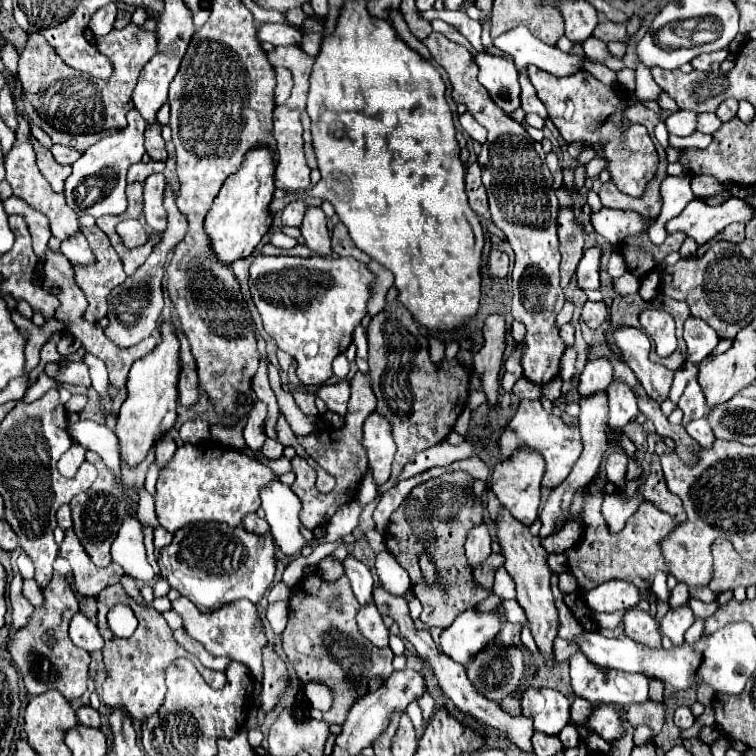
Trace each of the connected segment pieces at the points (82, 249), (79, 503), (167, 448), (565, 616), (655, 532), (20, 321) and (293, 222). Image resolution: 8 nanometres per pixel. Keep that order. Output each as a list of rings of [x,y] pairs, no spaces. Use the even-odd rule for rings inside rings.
[[[81,235],[77,241],[65,241],[61,243],[61,253],[73,263],[73,265],[91,265],[93,263],[93,251],[89,249],[87,239]]]
[[[87,451],[87,461],[93,463],[99,471],[99,477],[95,479],[95,483],[89,487],[89,491],[79,493],[77,497],[73,497],[71,501],[71,513],[73,513],[73,529],[81,541],[81,545],[85,547],[85,551],[89,553],[91,561],[97,567],[105,567],[111,563],[111,555],[109,555],[109,547],[113,543],[113,539],[117,537],[117,531],[121,527],[121,519],[125,513],[125,497],[121,493],[121,489],[117,489],[115,485],[115,475],[103,465],[101,457],[97,453]]]
[[[167,433],[165,437],[161,437],[161,441],[157,441],[157,449],[155,449],[155,463],[157,463],[157,467],[159,467],[159,469],[163,469],[163,467],[171,461],[171,457],[173,457],[175,449],[177,449],[177,445],[175,445],[175,441],[169,437],[169,433]]]
[[[557,575],[551,577],[551,587],[553,587],[553,597],[555,597],[555,605],[559,611],[559,637],[561,639],[573,639],[575,635],[583,633],[583,627],[579,625],[579,621],[575,619],[573,611],[565,605],[563,601],[563,593],[557,587]]]
[[[577,491],[575,499],[573,499],[573,507],[571,511],[557,521],[557,527],[569,519],[571,515],[575,515],[577,511],[583,511],[583,523],[585,523],[585,535],[583,541],[565,551],[565,555],[569,557],[567,565],[569,565],[569,573],[577,579],[579,589],[581,591],[591,591],[597,585],[611,581],[611,579],[623,579],[633,583],[641,593],[647,593],[651,589],[655,571],[667,571],[665,563],[663,563],[663,555],[659,549],[659,541],[669,535],[669,529],[673,529],[677,523],[671,515],[663,513],[661,509],[657,509],[651,503],[641,503],[639,509],[627,519],[625,529],[617,535],[611,535],[607,531],[607,525],[601,517],[601,503],[603,503],[603,495],[605,493],[597,493],[597,495],[583,495],[583,491]]]
[[[13,311],[11,319],[17,325],[17,329],[21,333],[25,333],[25,337],[27,337],[27,343],[25,343],[25,373],[31,373],[39,365],[39,351],[45,345],[45,341],[51,337],[51,333],[53,331],[65,333],[65,329],[57,319],[47,321],[43,327],[35,327],[31,321],[23,319],[17,311]]]
[[[305,199],[305,201],[293,201],[283,209],[283,225],[291,225],[291,227],[299,227],[303,221],[303,213],[307,205],[321,205],[319,199]]]

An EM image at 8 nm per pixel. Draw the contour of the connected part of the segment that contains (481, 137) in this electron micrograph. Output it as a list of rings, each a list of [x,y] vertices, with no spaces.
[[[463,113],[463,115],[459,115],[459,123],[461,123],[461,127],[469,133],[471,139],[475,139],[475,141],[479,141],[479,143],[485,143],[485,139],[487,139],[487,131],[485,131],[483,125],[479,125],[479,123],[473,119],[471,113]]]

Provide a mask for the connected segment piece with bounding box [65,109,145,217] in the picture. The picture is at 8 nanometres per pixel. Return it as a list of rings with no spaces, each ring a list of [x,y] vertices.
[[[131,109],[127,113],[127,121],[129,121],[129,125],[123,131],[103,137],[99,143],[89,147],[79,157],[79,161],[75,161],[71,165],[73,173],[65,181],[65,199],[77,215],[93,215],[93,217],[121,215],[127,209],[127,197],[125,197],[127,169],[133,163],[139,163],[145,153],[145,145],[143,145],[145,121],[143,121],[143,117],[135,109]]]

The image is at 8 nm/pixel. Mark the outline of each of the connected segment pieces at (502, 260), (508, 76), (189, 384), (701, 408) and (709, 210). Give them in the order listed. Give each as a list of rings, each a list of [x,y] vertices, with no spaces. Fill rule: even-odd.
[[[491,251],[487,259],[489,273],[497,279],[503,279],[509,273],[509,257],[503,251]]]
[[[479,53],[479,55],[475,57],[475,61],[477,61],[477,65],[479,65],[479,83],[489,91],[491,99],[493,99],[507,115],[513,113],[515,109],[519,109],[519,107],[521,107],[521,101],[519,101],[521,89],[519,89],[519,81],[517,81],[519,71],[517,71],[513,59],[511,59],[509,55],[499,57],[499,55],[489,55],[489,53]]]
[[[177,329],[177,339],[181,341],[181,373],[179,373],[179,401],[189,407],[199,399],[199,389],[197,389],[197,365],[195,359],[189,351],[187,337]]]
[[[697,377],[687,383],[677,407],[683,411],[683,425],[687,425],[693,419],[705,417],[707,405],[705,405],[705,395],[701,393],[701,385],[699,385]]]
[[[731,197],[721,205],[707,205],[703,199],[693,199],[675,219],[671,219],[665,229],[683,231],[693,237],[699,245],[713,239],[729,223],[747,223],[753,217],[753,209],[745,205],[743,199]]]

